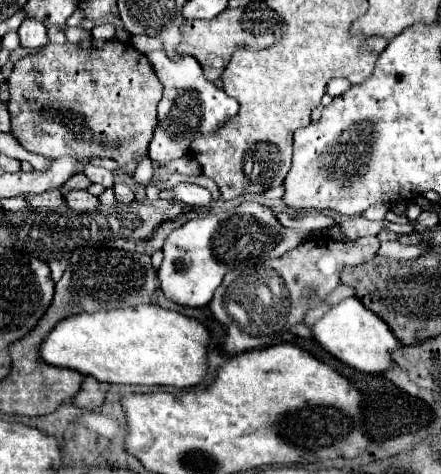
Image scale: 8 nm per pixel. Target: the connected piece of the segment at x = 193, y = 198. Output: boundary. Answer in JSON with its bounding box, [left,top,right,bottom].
[173,184,213,206]

